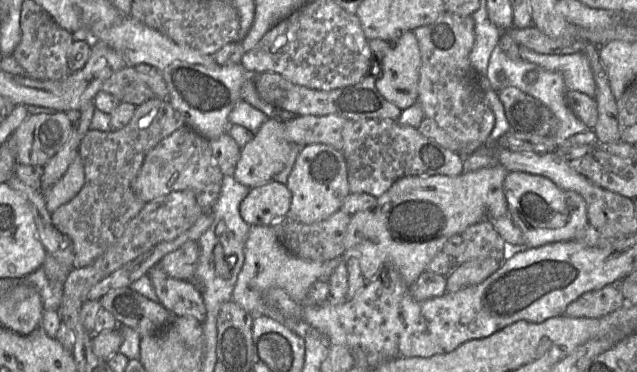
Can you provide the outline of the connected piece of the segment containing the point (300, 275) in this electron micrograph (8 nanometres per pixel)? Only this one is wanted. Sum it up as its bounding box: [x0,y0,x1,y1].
[232,226,324,321]

